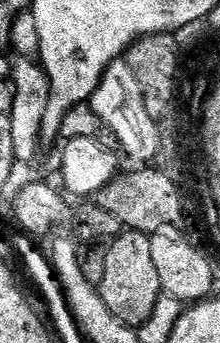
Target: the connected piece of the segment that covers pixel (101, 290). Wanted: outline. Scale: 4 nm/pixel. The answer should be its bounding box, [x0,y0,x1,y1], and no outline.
[96,232,163,327]

